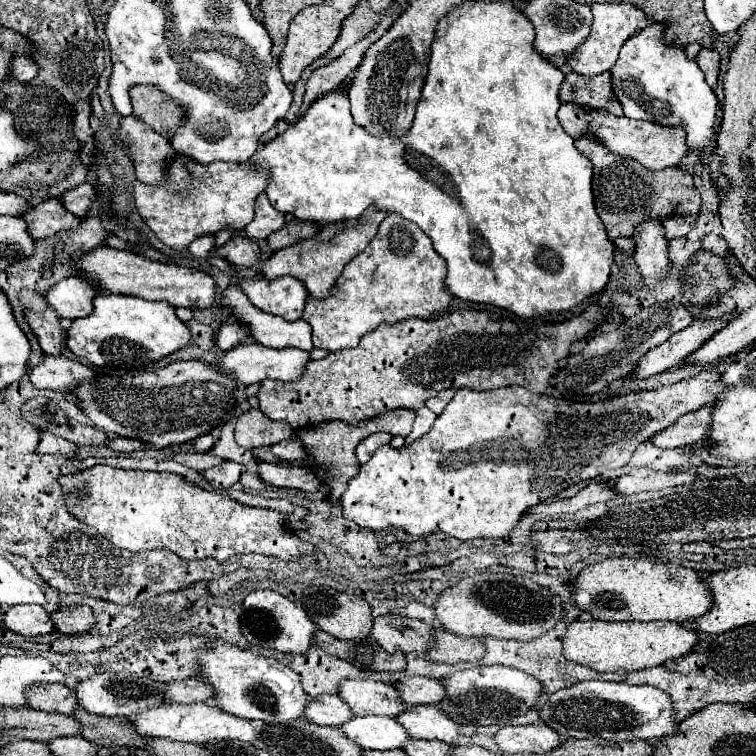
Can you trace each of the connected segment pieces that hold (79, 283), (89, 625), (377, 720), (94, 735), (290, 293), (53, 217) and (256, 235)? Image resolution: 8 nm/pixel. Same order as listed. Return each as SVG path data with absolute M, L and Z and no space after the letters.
M68 277L50 287L44 295L46 303L60 315L62 319L78 319L92 313L92 299L98 289L82 277Z
M78 605L78 607L62 607L56 613L52 613L52 621L56 631L64 635L82 635L90 633L94 629L94 613L88 605Z
M354 717L340 729L364 749L404 749L412 739L410 733L392 717Z
M78 709L74 713L74 719L82 723L82 737L98 747L146 747L146 737L140 737L134 731L130 719L92 715L84 709Z
M284 276L270 281L258 277L252 283L248 281L244 287L246 287L244 293L248 295L254 307L266 313L274 313L288 321L302 317L308 293L304 289L304 284L298 279Z
M46 199L22 213L22 219L28 225L30 237L42 239L42 237L52 237L54 233L76 227L80 225L80 219L68 213L56 199Z
M262 193L262 195L258 197L254 210L254 221L244 229L246 235L248 235L252 241L266 239L272 231L278 231L278 229L284 225L284 215L278 213L276 209L272 209L266 193Z

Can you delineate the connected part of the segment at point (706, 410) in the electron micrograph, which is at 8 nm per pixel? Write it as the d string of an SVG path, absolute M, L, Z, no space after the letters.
M702 407L698 411L686 413L670 427L654 433L650 441L656 447L664 447L664 449L674 449L682 445L700 445L706 439L710 427L710 411L712 411L710 407Z

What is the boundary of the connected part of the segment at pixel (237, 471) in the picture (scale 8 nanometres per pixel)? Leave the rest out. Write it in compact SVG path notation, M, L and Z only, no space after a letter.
M222 461L216 467L210 467L202 471L200 475L214 487L214 489L230 489L232 485L238 483L240 475L244 473L244 465L234 463L234 461Z

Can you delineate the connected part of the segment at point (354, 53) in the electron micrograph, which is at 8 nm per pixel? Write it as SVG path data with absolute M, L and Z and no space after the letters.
M372 31L366 39L358 41L358 43L352 45L350 49L346 49L340 59L336 59L334 63L326 65L326 67L320 67L320 69L316 69L316 71L312 73L310 81L306 83L306 97L304 97L304 103L302 103L302 107L300 107L300 109L302 109L302 115L306 113L306 109L308 109L318 97L322 97L322 95L334 91L336 87L340 87L340 85L348 79L348 75L354 71L354 67L358 67L358 63L360 63L364 51L368 49L368 45L372 45L376 39L378 39L378 37L376 37L374 31Z

